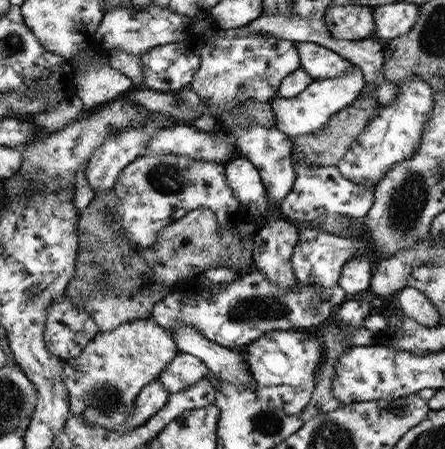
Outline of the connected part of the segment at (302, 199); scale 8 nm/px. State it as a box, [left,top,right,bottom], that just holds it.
[282,162,374,222]

